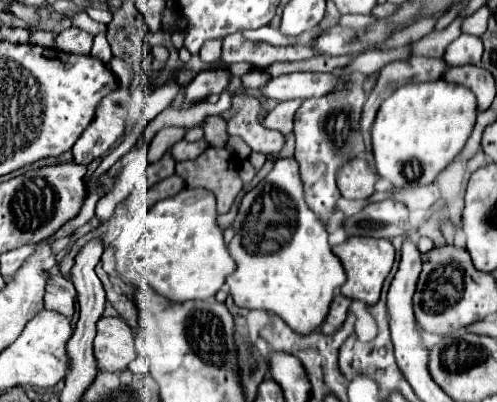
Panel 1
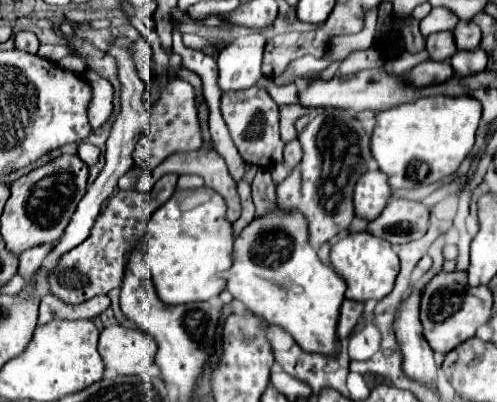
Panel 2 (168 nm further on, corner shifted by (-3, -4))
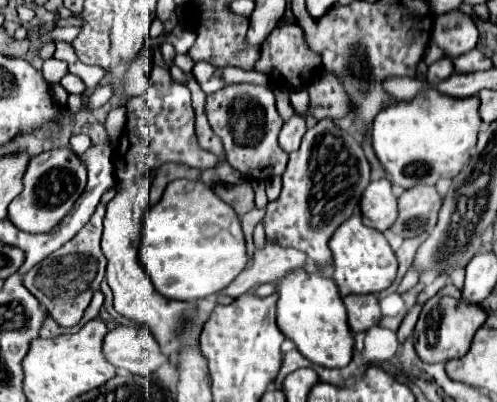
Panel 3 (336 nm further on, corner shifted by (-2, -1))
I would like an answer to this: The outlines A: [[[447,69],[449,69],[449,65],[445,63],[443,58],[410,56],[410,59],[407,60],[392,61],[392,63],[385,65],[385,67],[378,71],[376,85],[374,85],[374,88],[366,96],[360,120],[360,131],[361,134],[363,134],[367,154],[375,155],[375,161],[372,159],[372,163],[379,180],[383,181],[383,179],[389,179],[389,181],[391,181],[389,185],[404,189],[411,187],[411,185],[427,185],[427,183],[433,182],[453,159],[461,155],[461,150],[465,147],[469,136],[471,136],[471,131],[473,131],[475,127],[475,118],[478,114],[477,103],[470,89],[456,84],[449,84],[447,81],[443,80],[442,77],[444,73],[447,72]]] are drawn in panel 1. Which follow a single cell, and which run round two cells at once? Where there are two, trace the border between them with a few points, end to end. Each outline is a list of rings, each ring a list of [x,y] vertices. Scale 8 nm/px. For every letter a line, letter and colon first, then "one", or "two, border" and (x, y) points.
A: two, border (441, 78), (403, 84), (378, 107), (369, 129), (371, 153)

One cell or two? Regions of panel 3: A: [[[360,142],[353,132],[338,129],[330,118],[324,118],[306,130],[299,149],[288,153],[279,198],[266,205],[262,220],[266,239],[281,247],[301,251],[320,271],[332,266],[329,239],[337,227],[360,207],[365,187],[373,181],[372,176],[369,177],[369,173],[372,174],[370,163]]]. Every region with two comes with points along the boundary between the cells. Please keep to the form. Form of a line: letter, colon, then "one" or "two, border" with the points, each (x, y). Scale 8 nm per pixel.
A: one

